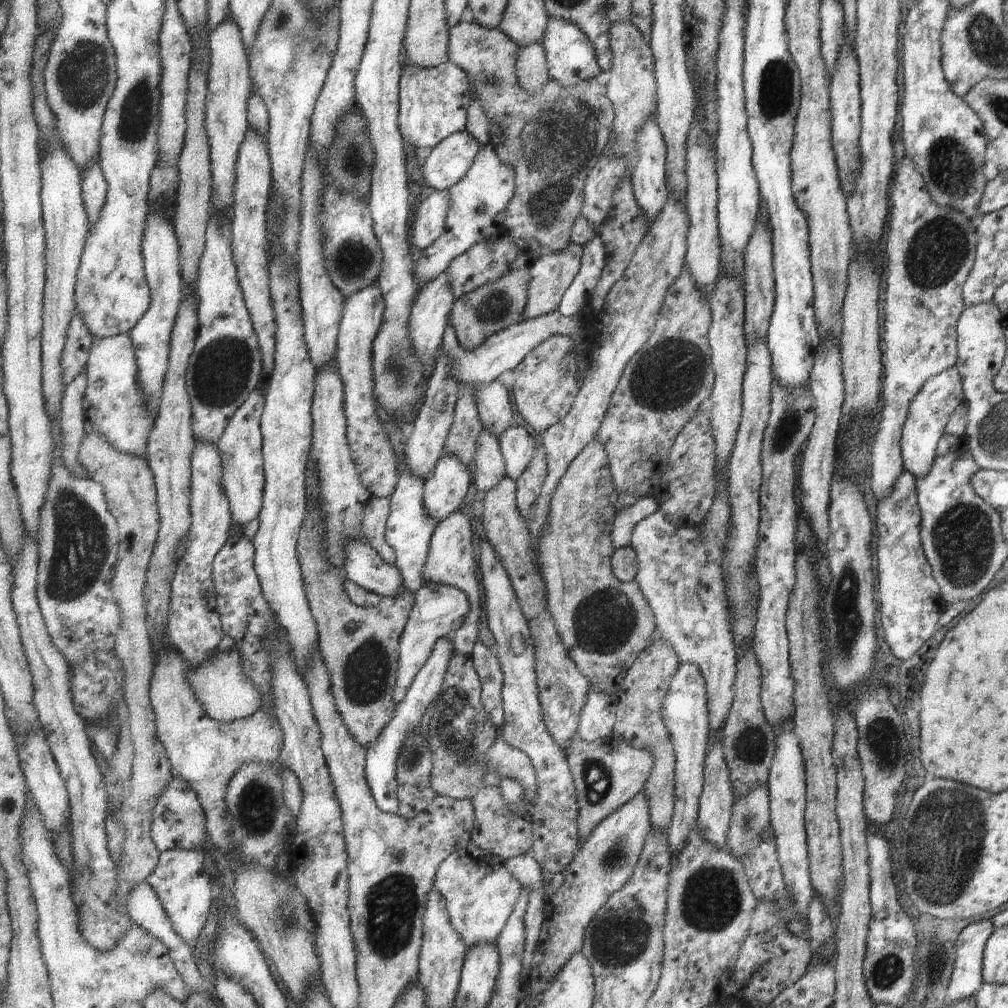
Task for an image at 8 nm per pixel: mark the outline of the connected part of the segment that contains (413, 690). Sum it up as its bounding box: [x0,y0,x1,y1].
[366,636,455,814]

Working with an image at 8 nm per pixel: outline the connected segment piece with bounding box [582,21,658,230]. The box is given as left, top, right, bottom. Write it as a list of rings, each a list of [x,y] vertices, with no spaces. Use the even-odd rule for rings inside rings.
[[[625,21],[612,25],[610,40],[613,49],[613,66],[609,71],[610,78],[607,83],[608,97],[612,100],[616,110],[616,119],[612,132],[616,141],[612,150],[617,157],[608,157],[603,154],[597,166],[589,173],[587,184],[584,188],[585,204],[582,214],[585,215],[599,230],[611,214],[613,195],[619,183],[626,177],[634,175],[639,162],[637,148],[638,134],[646,121],[658,112],[656,60],[652,45],[645,40],[644,34],[632,23]]]

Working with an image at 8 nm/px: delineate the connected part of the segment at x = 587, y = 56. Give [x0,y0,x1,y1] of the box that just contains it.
[543,17,603,87]

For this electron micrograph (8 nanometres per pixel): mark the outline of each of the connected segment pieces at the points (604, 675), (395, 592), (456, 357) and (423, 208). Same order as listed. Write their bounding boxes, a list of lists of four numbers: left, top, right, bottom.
[[538,440,657,692],[344,540,407,597],[441,309,585,386],[414,191,450,250]]

